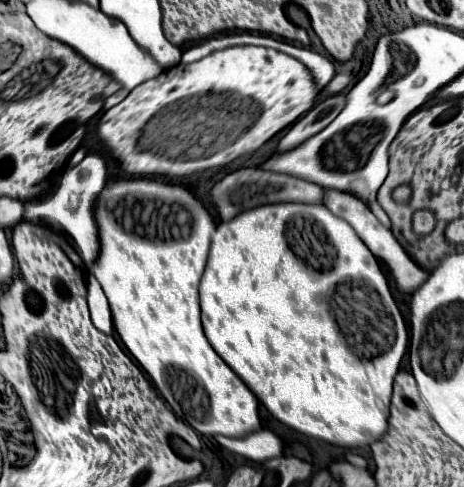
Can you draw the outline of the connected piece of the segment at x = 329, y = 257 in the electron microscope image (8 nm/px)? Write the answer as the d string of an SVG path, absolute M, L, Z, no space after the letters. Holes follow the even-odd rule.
M275 203L275 205L263 205L249 211L239 213L231 221L219 223L209 251L209 261L201 279L201 319L205 335L211 343L211 347L217 351L217 355L239 375L239 379L255 393L255 397L267 407L267 411L285 423L287 427L313 437L321 439L339 447L363 447L371 445L383 433L387 431L387 415L389 415L389 399L393 391L393 377L399 369L399 363L405 353L407 343L407 329L403 323L403 317L391 301L391 291L387 285L387 279L379 267L379 261L375 255L361 243L353 227L333 215L327 207L321 205L307 205L307 203ZM343 311L343 341L341 341L341 325L339 315Z

